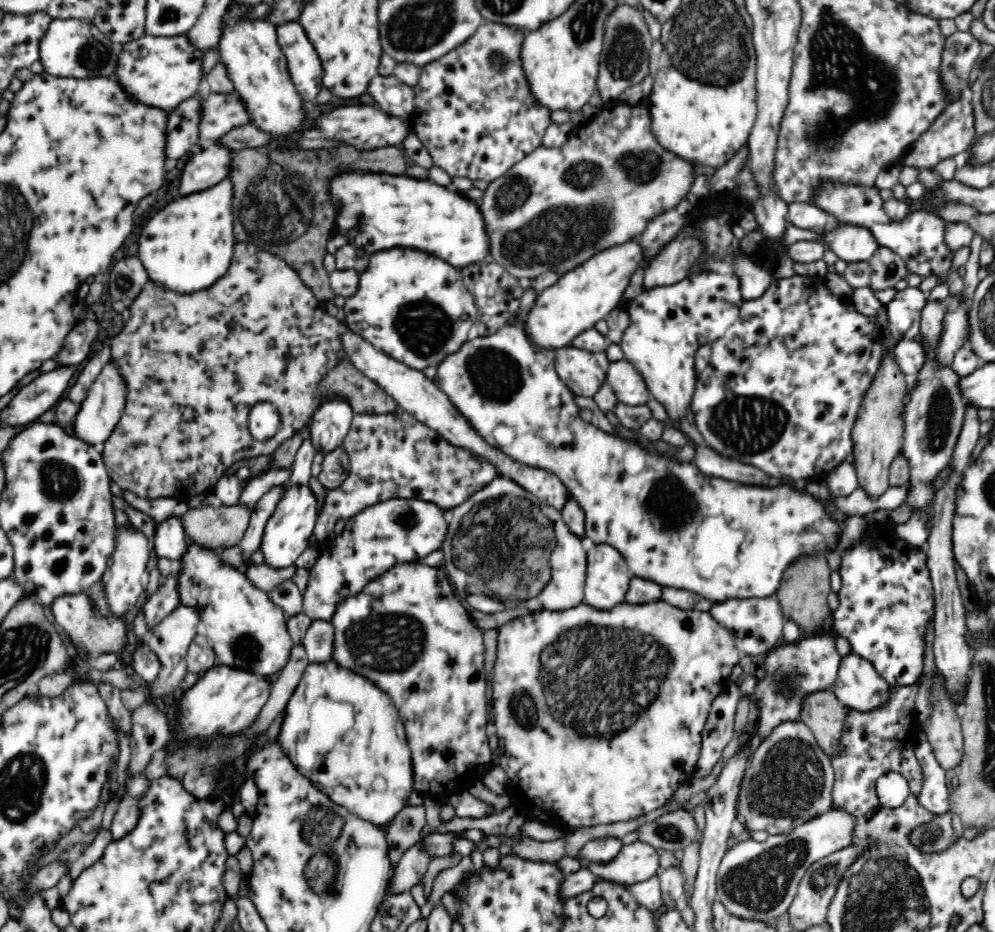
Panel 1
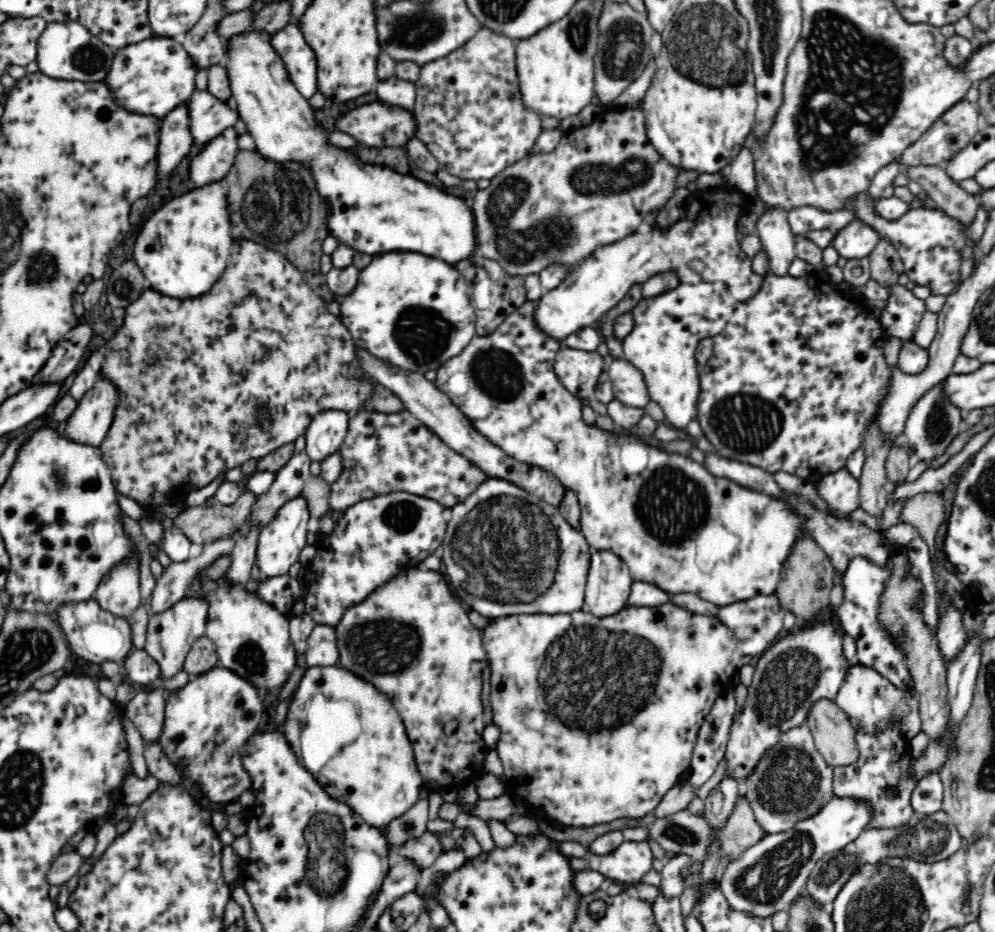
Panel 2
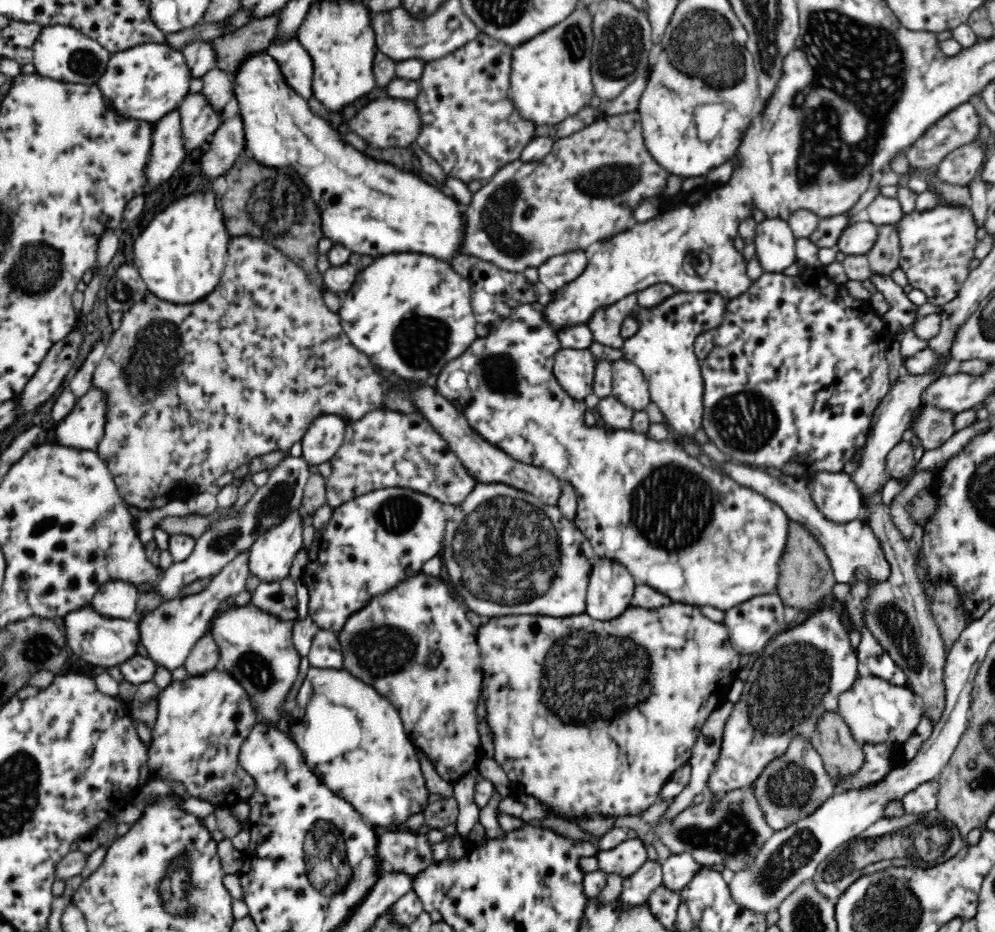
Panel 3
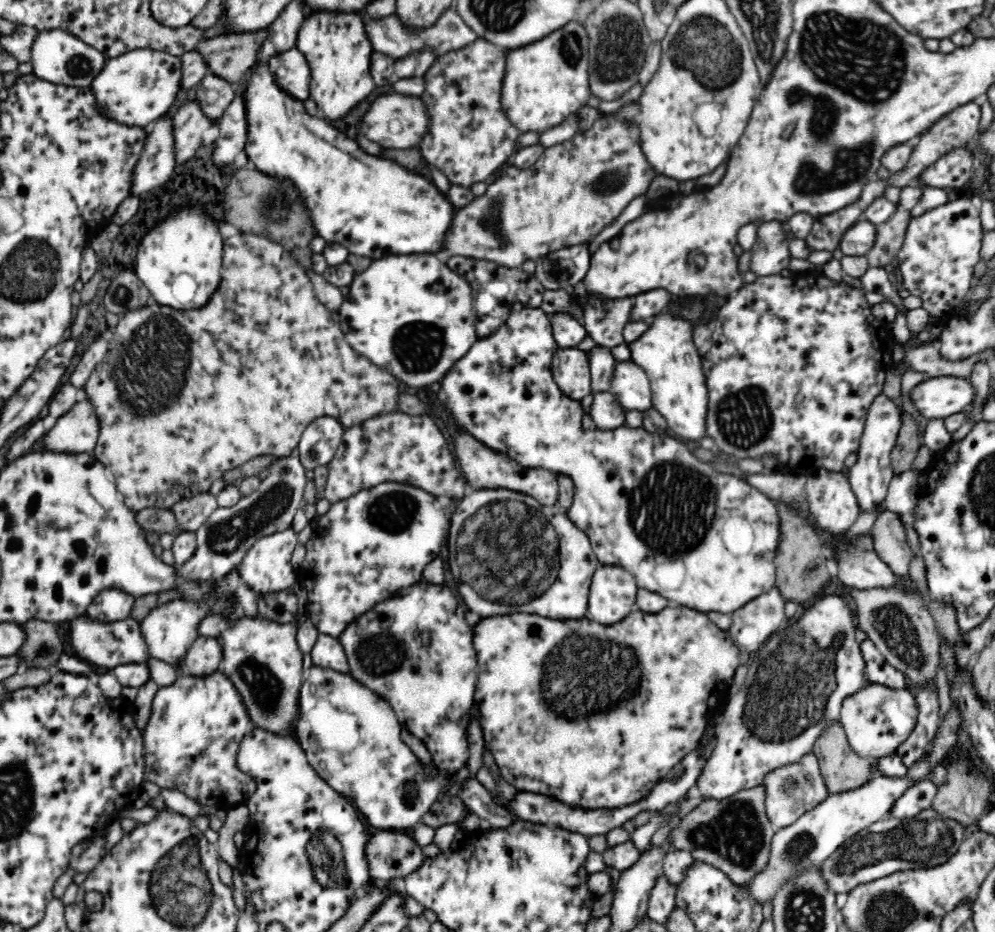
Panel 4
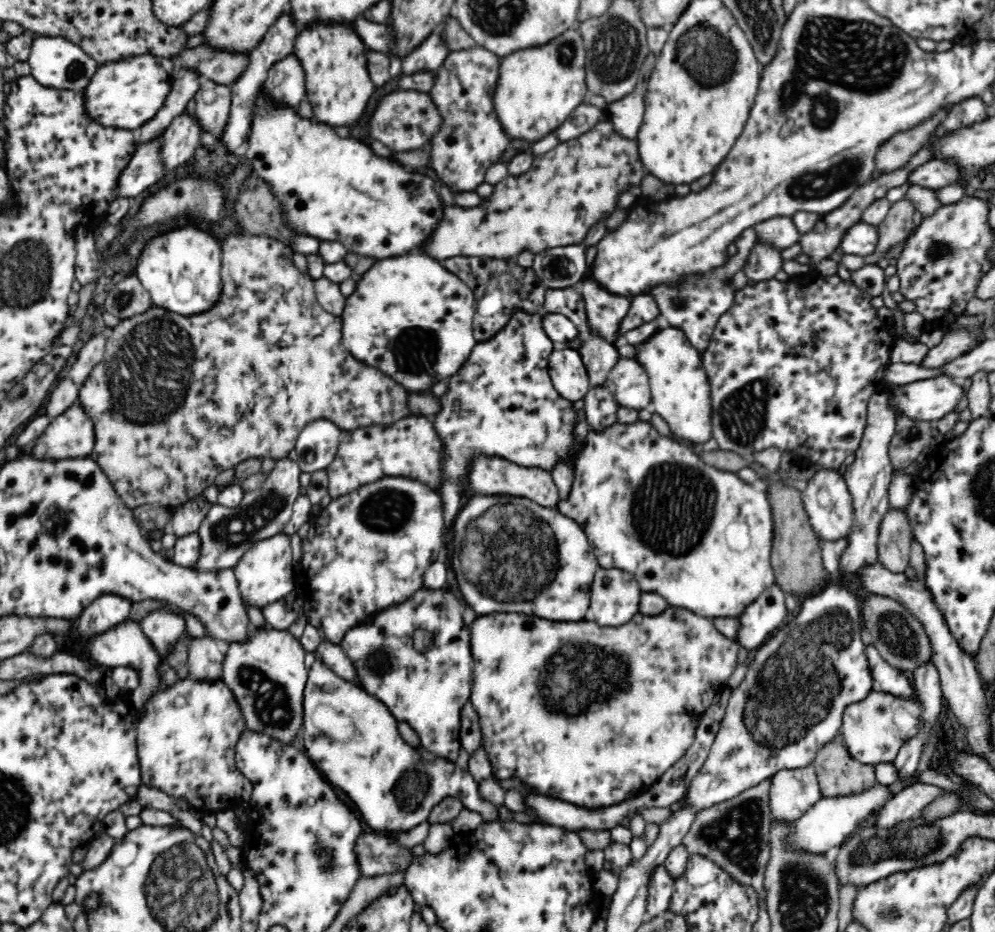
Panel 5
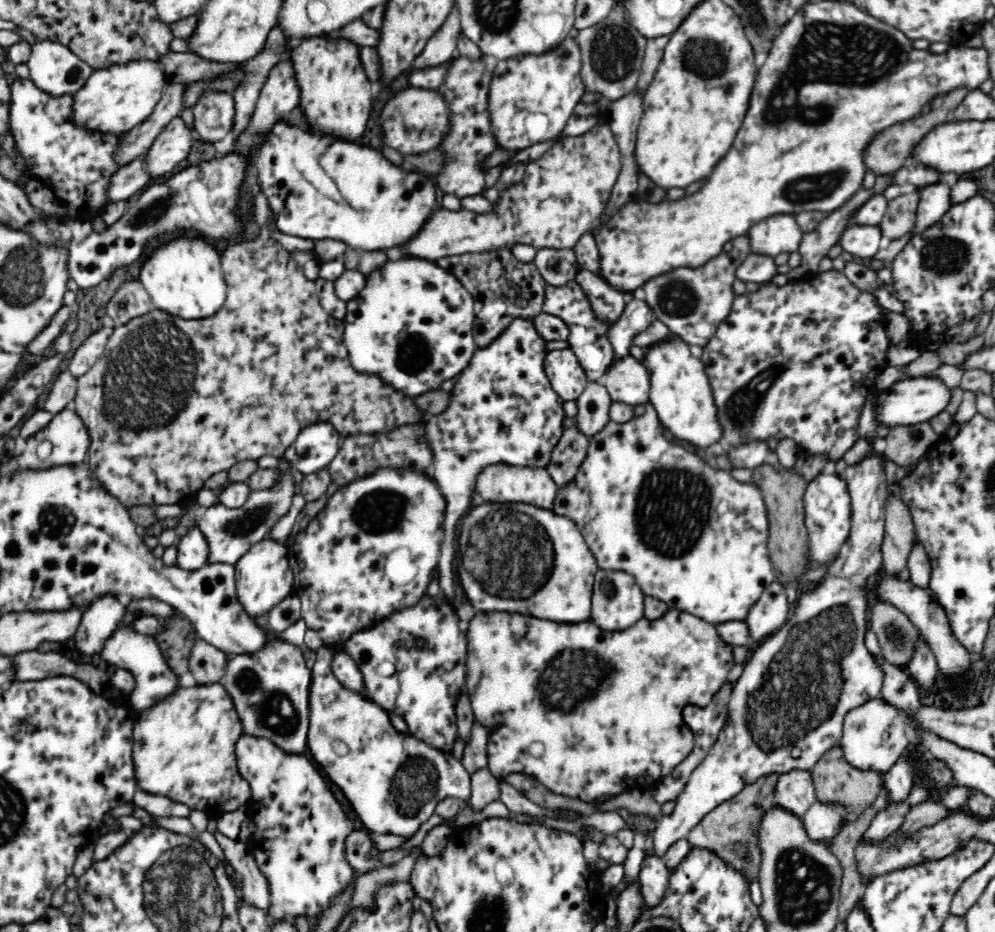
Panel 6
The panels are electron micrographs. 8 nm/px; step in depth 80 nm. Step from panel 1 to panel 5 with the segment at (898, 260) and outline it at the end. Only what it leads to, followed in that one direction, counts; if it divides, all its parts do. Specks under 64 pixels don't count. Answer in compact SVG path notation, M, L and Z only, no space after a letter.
M907 197L891 204L889 214L877 226L878 250L874 251L874 254L862 257L864 264L874 265L878 260L882 260L884 251L881 249L890 248L890 246L894 246L894 244L898 244L900 240L906 238L915 211L916 206L912 205L912 201Z

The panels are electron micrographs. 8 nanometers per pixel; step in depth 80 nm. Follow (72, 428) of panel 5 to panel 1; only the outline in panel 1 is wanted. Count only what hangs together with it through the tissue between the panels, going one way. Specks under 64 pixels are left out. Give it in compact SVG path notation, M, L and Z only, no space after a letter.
M112 362L108 366L104 366L102 374L96 378L96 382L92 384L92 388L88 390L87 394L88 396L79 403L80 408L73 421L73 436L90 444L90 446L94 446L101 453L104 450L106 440L118 426L126 405L126 384L124 384L122 376L118 374L118 368Z

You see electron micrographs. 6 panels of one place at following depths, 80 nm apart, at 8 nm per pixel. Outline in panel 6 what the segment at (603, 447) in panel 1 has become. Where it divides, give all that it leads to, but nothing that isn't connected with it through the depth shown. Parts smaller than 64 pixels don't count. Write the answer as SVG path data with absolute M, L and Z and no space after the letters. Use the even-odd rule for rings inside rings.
M514 319L506 331L483 349L477 349L470 364L458 376L450 391L450 408L432 415L425 424L425 440L432 454L432 476L446 499L443 522L444 540L437 564L440 596L454 603L454 582L458 580L453 567L455 562L454 538L458 536L462 516L478 502L476 482L478 474L491 464L504 463L513 466L546 468L552 450L559 444L568 420L564 412L565 400L558 396L544 373L545 340L538 335L533 321ZM648 400L644 406L645 413L642 416L636 416L624 423L608 422L597 436L589 438L589 450L582 461L581 468L566 487L557 488L557 497L554 499L551 510L554 511L554 514L568 517L576 523L600 569L627 572L635 578L645 596L654 597L665 602L670 609L693 614L713 625L732 621L745 622L750 607L758 602L766 586L775 580L774 574L772 574L774 565L767 546L768 519L762 493L755 485L743 484L734 480L730 472L713 470L706 459L700 459L696 454L686 452L682 446L668 442L664 437L664 426L660 423L652 402Z

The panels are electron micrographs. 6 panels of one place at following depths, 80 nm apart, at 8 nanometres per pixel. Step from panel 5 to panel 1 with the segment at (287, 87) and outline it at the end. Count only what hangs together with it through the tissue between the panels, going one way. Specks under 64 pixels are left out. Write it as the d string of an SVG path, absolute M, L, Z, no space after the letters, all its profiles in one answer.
M299 21L287 22L277 26L276 38L282 53L287 59L287 70L290 74L296 90L301 94L304 101L314 100L319 90L322 90L322 62L316 49L310 43L305 30Z

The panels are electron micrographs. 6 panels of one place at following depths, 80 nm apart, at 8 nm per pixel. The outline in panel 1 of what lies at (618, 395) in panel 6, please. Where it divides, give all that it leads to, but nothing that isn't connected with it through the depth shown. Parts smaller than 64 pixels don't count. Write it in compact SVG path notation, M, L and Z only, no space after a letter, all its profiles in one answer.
M626 359L610 362L605 380L623 405L644 406L648 402L650 392L643 376Z

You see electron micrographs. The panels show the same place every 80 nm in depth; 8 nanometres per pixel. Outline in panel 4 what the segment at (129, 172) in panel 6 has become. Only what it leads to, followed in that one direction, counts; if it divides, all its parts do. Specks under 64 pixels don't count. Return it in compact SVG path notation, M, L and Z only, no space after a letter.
M159 118L148 129L144 148L130 172L130 194L139 196L170 180L176 166L172 147L172 121Z

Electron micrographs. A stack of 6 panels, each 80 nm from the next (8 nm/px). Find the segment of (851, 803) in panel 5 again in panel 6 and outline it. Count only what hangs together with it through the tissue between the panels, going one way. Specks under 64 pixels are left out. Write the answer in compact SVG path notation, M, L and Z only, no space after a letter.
M816 801L801 816L807 835L813 840L828 844L844 826L842 816L846 809L838 804L824 804Z

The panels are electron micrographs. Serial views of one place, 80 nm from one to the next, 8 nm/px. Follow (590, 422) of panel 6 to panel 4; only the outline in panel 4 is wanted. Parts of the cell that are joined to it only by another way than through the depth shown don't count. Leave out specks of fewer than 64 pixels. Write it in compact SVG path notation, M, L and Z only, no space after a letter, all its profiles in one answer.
M609 390L592 391L591 395L592 402L588 414L598 429L616 429L625 425L625 409Z

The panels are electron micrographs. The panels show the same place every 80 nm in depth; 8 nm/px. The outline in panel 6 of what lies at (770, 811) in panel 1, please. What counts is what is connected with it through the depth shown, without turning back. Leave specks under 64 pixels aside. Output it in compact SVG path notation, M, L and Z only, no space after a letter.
M794 769L779 776L775 786L775 804L801 817L816 802L810 771Z

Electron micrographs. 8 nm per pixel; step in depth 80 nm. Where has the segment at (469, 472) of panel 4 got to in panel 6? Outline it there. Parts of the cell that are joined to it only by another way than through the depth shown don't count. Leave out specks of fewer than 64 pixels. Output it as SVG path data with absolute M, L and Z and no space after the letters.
M504 463L491 464L478 474L476 482L478 501L488 503L524 503L535 507L551 510L557 497L557 485L544 467L520 467Z

